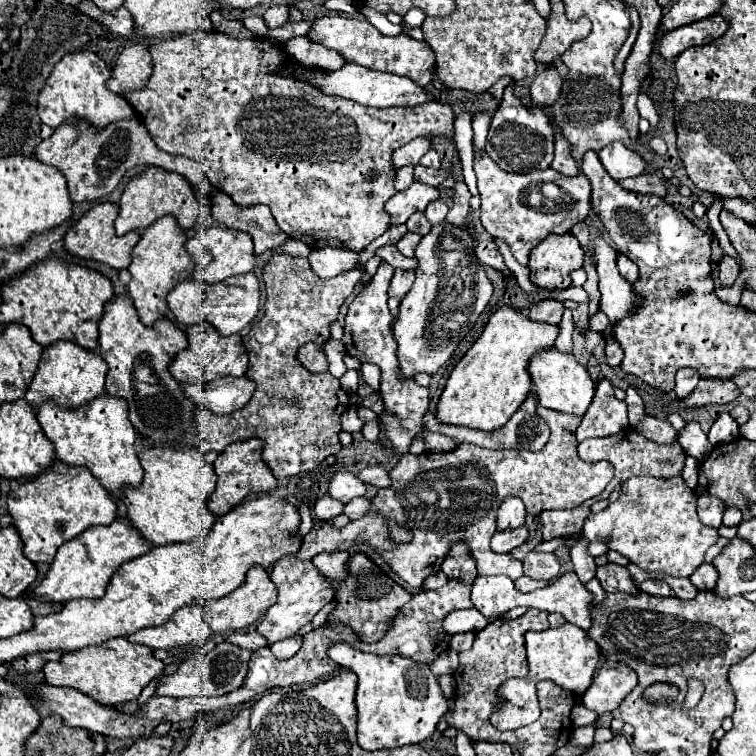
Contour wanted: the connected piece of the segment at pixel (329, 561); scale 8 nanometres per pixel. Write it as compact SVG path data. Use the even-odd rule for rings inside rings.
M340 550L336 554L316 554L314 566L320 568L320 572L326 574L326 578L342 580L346 576L348 558L350 558L350 554L344 552L344 550Z

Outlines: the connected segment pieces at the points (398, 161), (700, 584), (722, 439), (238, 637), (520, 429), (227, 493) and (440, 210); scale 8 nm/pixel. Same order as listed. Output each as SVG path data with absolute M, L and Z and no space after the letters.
M416 138L416 140L408 142L406 146L398 148L392 156L394 168L406 166L406 164L418 164L418 160L430 150L430 146L432 146L432 138Z
M704 564L690 576L690 580L698 590L714 590L714 586L716 586L716 568L712 564Z
M722 414L710 428L708 432L708 442L712 446L718 446L718 444L728 444L732 442L734 438L738 438L738 424L732 422L732 416L730 414Z
M234 632L230 636L226 636L228 642L232 642L234 646L240 646L240 648L246 648L246 650L256 650L256 648L262 648L266 646L266 640L264 636L260 636L258 632Z
M530 392L528 398L524 400L524 404L516 410L516 414L512 414L512 418L506 422L504 428L500 430L492 430L492 432L482 432L482 430L468 430L468 426L444 426L434 412L428 410L428 414L424 414L424 426L426 430L430 432L438 432L438 434L444 434L444 436L450 436L456 444L462 444L462 442L470 442L470 444L476 444L480 448L494 448L494 450L502 450L502 448L522 448L522 450L540 450L546 442L548 442L548 436L550 436L550 430L546 426L546 422L536 414L536 394Z
M250 438L250 440L230 444L230 446L226 446L224 452L218 454L218 458L214 462L214 470L218 474L218 484L208 500L208 508L216 516L230 512L234 506L238 506L244 498L248 498L252 494L266 494L266 492L272 492L276 488L276 478L274 478L272 470L260 458L262 446L264 446L264 442L260 438Z
M434 200L434 202L430 202L430 206L426 208L424 214L426 214L428 222L430 222L432 226L436 226L436 224L444 222L444 218L446 218L446 214L448 214L448 206L446 206L444 200Z

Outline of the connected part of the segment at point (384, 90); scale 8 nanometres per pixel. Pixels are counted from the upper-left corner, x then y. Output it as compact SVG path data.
M346 64L344 68L330 72L330 74L304 74L304 78L312 78L316 86L320 86L320 90L324 94L332 94L332 96L342 96L348 100L354 100L358 104L364 106L376 106L376 108L390 108L390 106L400 106L400 108L408 108L408 106L418 106L424 102L432 102L434 96L428 94L428 90L416 86L410 78L404 76L394 76L388 72L372 72L364 66L358 64Z

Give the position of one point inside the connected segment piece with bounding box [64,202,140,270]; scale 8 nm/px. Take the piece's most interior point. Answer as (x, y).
(93, 237)

